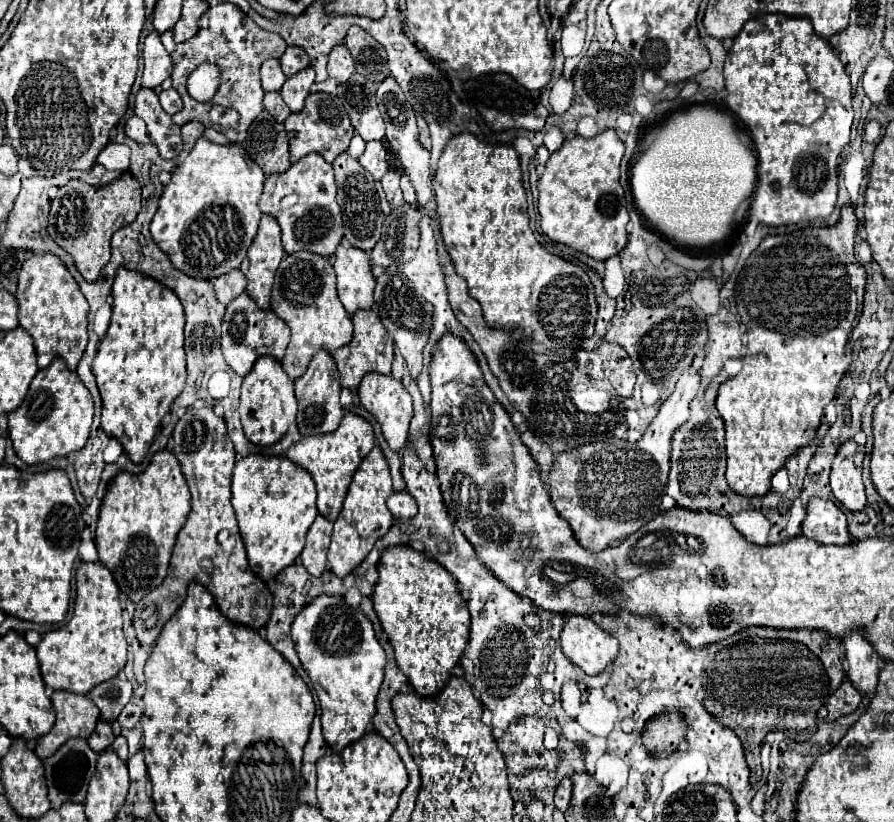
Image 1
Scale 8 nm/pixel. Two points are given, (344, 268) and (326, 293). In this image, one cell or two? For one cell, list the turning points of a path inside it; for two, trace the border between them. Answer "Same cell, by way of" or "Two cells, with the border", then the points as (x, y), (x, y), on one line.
Two cells, with the border (332, 259), (339, 299), (343, 307), (345, 307), (345, 311), (352, 316)

